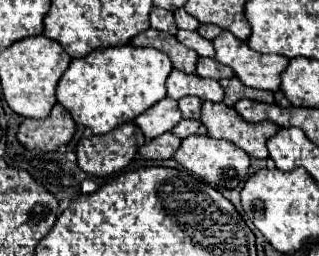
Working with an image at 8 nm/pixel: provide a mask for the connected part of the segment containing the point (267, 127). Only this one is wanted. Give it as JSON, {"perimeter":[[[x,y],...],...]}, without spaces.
{"perimeter":[[[203,101],[201,123],[207,127],[207,135],[231,141],[257,159],[269,157],[265,143],[271,135],[277,133],[277,125],[271,121],[247,123],[237,115],[233,107],[211,101]]]}

